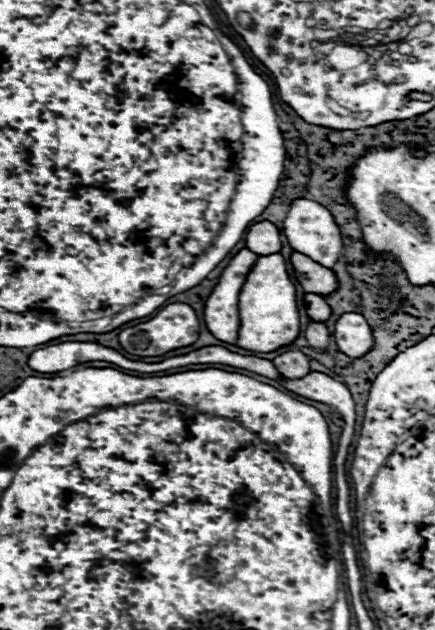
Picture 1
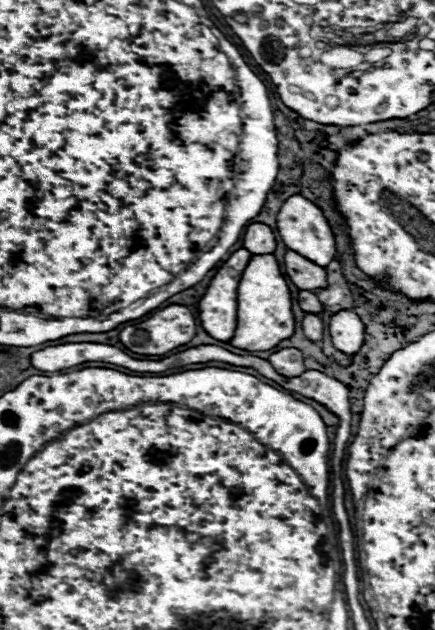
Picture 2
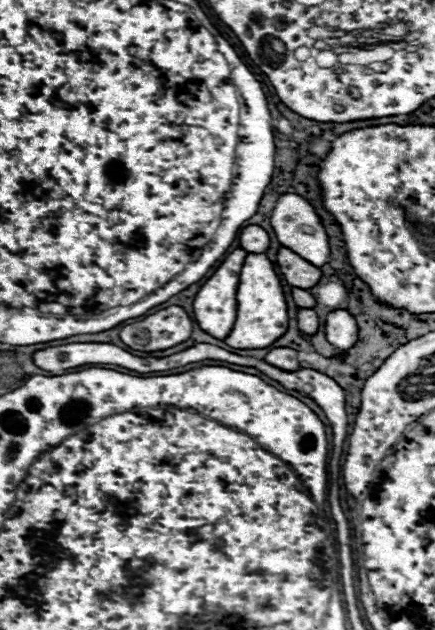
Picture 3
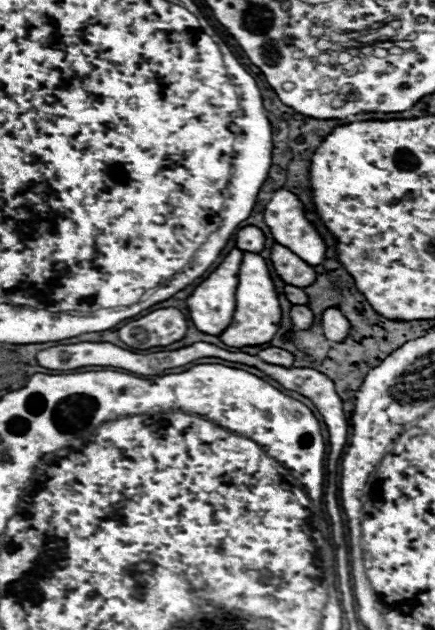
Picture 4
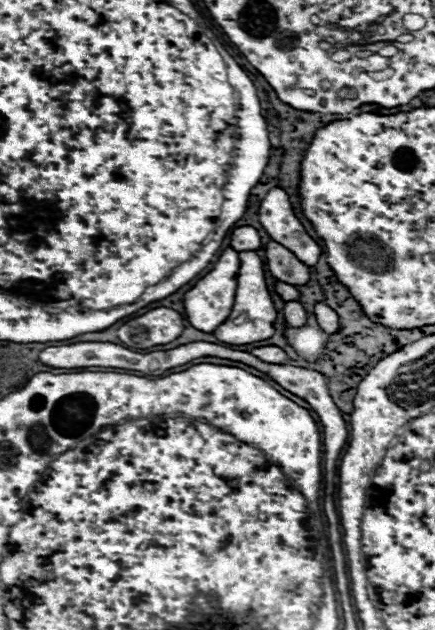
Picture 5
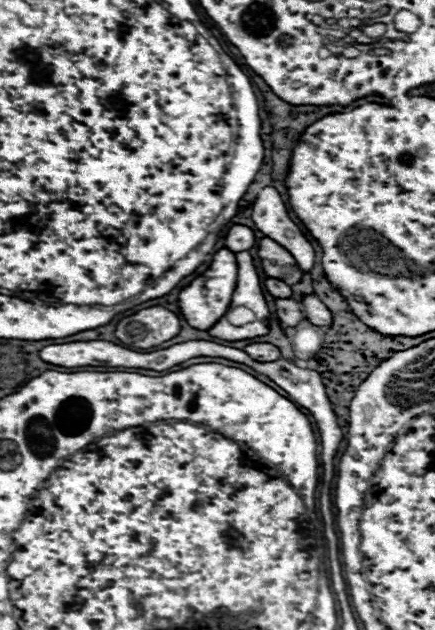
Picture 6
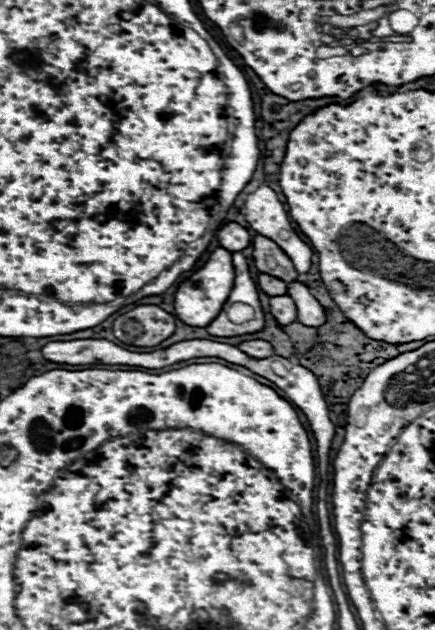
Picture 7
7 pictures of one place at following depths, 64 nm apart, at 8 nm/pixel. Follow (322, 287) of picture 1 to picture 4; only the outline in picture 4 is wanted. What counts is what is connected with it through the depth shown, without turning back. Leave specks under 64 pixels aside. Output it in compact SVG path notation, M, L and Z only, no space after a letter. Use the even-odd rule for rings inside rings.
M274 244L272 246L272 266L276 270L276 274L292 286L310 286L316 280L316 270L314 266L306 264L302 258L298 258L292 250L288 250L286 246Z

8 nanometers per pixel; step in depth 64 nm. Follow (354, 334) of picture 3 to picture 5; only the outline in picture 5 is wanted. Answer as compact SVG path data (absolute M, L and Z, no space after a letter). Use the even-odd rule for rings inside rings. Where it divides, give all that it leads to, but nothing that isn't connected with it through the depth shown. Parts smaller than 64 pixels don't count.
M316 304L314 314L316 314L316 320L318 320L320 328L322 328L326 334L332 336L332 334L336 334L336 332L340 330L340 318L338 318L338 314L336 314L330 306L326 306L326 304Z

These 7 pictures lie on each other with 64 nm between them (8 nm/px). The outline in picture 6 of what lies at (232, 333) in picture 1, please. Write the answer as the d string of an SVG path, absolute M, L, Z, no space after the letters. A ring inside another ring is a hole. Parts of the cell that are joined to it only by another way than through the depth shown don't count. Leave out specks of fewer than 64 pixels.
M222 248L214 254L210 268L198 276L190 286L186 286L180 296L178 296L178 306L182 310L184 320L198 330L210 330L230 308L232 302L232 294L236 288L236 254L228 248Z

